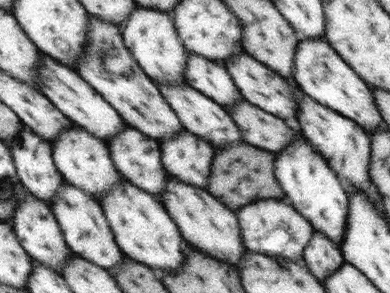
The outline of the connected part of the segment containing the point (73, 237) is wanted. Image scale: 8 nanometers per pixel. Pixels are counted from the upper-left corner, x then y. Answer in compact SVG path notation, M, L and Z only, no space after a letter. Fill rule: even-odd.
M66 183L60 196L53 201L53 206L50 206L50 210L57 219L65 243L73 251L73 254L85 258L85 260L89 260L89 262L95 263L97 266L104 267L105 270L110 271L112 274L116 274L120 266L124 264L127 256L117 244L104 208L100 206L97 200L93 199L91 195L85 194L79 187Z

